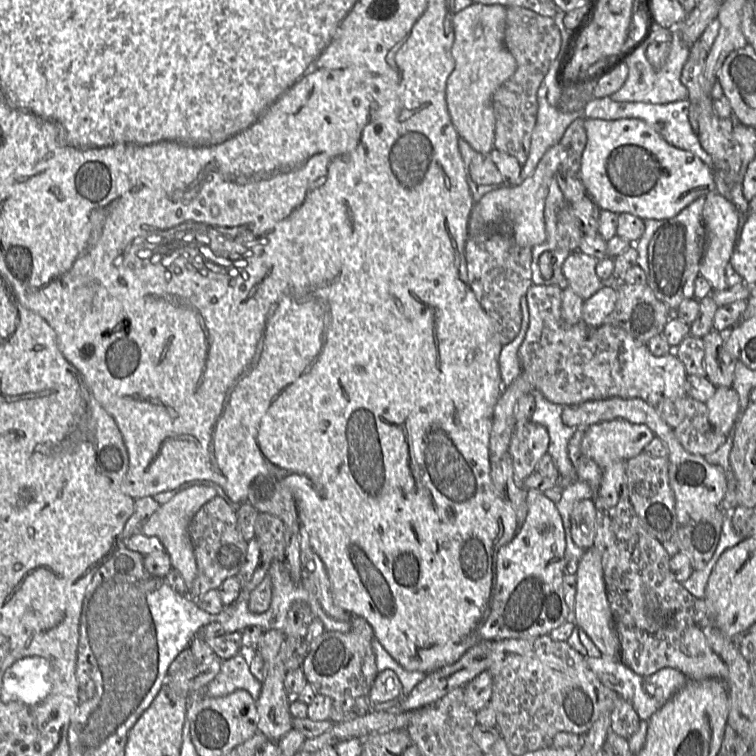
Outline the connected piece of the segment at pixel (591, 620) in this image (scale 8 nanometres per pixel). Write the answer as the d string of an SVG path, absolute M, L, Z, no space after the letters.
M591 547L585 552L583 557L578 561L575 575L577 582L573 611L576 625L583 629L600 651L601 656L608 655L609 658L619 658L620 642L607 599L601 553L597 548Z

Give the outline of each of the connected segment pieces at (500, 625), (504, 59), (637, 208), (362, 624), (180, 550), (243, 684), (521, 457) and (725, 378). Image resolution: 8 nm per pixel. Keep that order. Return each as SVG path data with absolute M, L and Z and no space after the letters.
M540 490L527 491L528 514L524 523L518 528L514 538L499 549L496 555L496 582L490 608L479 628L481 640L505 640L518 638L537 638L549 633L567 622L569 607L564 598L563 579L566 537L561 516L556 503Z
M472 3L455 13L452 20L455 39L451 52L455 67L447 79L446 103L460 139L465 140L477 153L489 153L494 148L492 95L517 68L514 56L504 44L506 12L507 7L500 4Z
M585 119L587 142L578 177L601 210L630 213L643 220L666 220L701 196L715 191L713 169L691 152L669 144L641 119Z
M351 615L348 632L325 631L308 647L301 666L307 682L316 694L337 697L368 696L378 674L372 650L373 629L363 618Z
M192 486L175 496L160 507L141 526L139 533L148 537L157 537L165 552L169 555L172 568L179 571L183 577L189 593L197 575L197 565L193 545L188 533L188 525L196 512L217 495L215 489L207 486Z
M240 653L230 659L222 660L218 675L206 687L207 696L223 697L243 689L257 701L261 693L262 682L251 673L248 659L248 653Z
M528 421L515 428L509 445L509 454L516 484L521 485L535 471L548 447L549 434L544 426Z
M712 330L702 337L704 345L705 376L715 386L731 387L735 362L725 352L725 333Z

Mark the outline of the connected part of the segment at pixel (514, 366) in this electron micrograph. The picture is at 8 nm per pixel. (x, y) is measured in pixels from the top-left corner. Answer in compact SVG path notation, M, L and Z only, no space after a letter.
M525 296L521 300L521 307L523 312L521 329L513 341L503 345L500 353L499 368L504 387L509 386L522 371L518 351L525 338L529 324L529 311Z

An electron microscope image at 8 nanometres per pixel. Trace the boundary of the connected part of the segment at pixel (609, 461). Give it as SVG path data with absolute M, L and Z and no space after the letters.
M624 419L602 421L584 430L581 454L605 470L616 461L627 461L640 454L654 437L644 424Z

